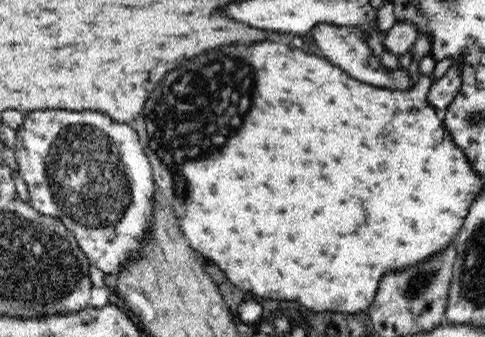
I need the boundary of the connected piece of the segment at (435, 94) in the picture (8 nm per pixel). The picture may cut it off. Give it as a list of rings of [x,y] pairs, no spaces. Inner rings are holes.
[[[453,63],[441,78],[430,86],[428,103],[436,107],[436,110],[446,109],[454,100],[454,96],[460,92],[462,84],[462,65]]]

